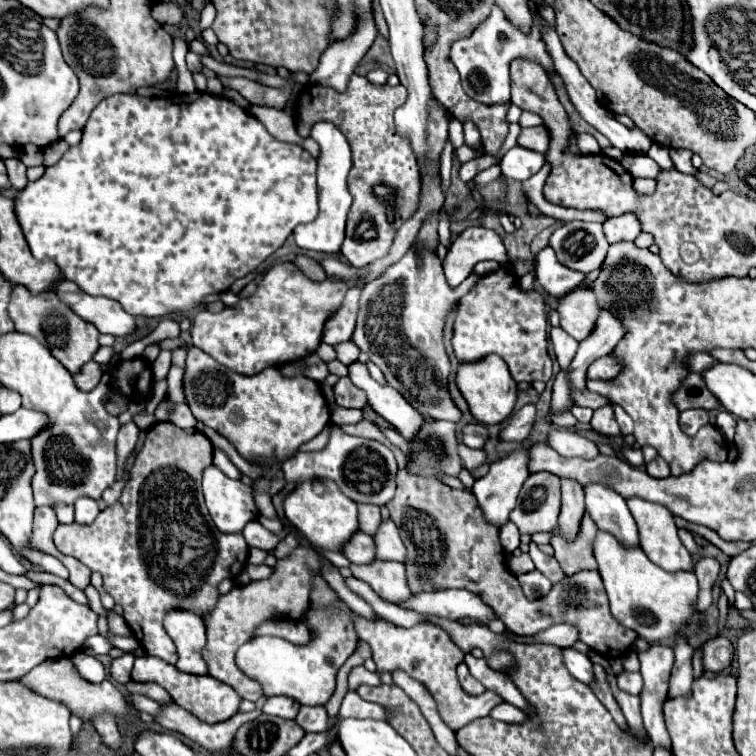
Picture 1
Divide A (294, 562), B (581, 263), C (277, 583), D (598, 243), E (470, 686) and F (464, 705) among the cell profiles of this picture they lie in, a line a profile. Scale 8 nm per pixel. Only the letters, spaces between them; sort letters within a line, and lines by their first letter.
A C
B D
E
F

